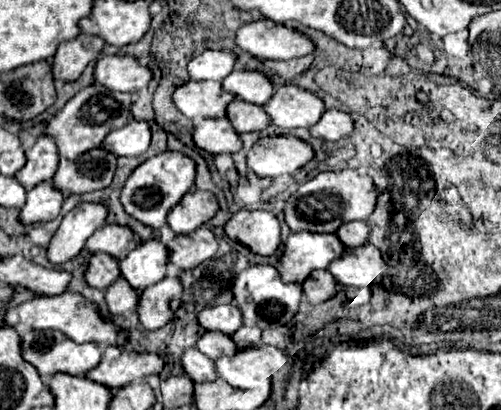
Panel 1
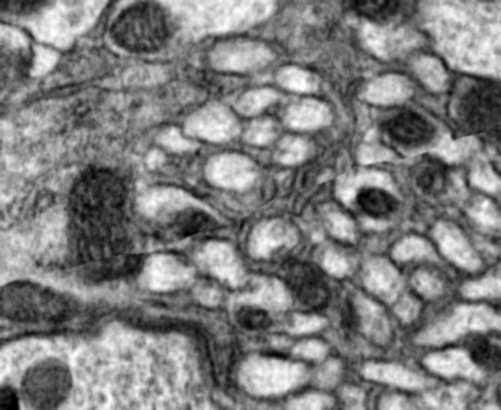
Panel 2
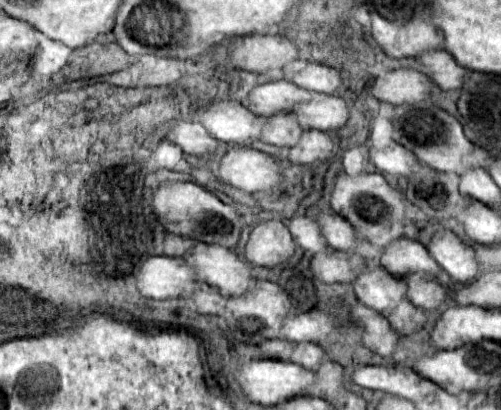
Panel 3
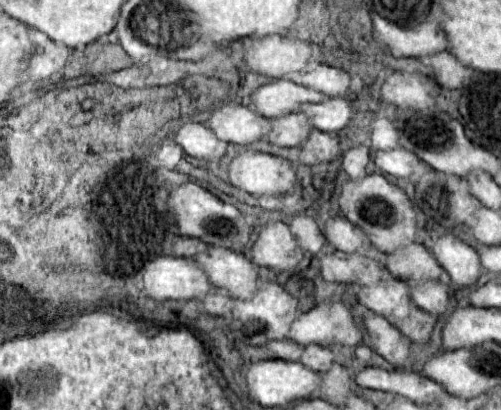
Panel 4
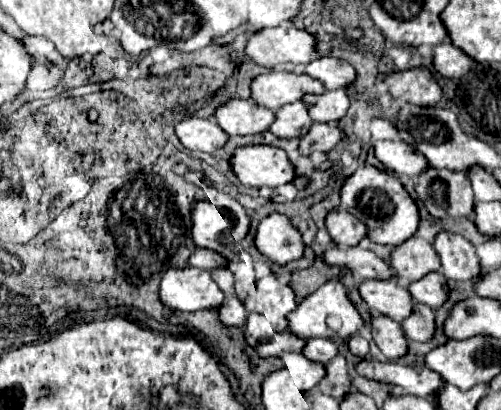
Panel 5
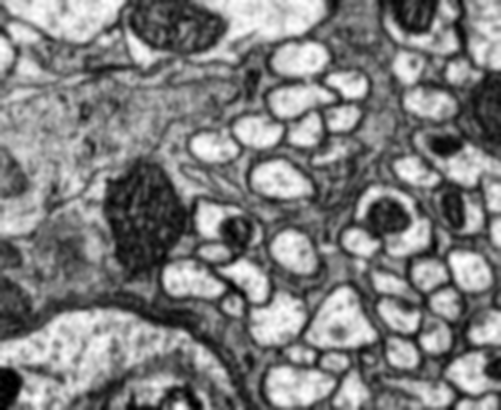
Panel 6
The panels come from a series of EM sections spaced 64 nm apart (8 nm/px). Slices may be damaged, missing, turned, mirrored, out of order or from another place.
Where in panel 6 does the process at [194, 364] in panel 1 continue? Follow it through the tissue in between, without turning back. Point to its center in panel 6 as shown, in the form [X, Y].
[353, 395]

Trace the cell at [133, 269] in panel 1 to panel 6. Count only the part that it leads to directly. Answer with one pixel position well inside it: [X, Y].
[404, 321]

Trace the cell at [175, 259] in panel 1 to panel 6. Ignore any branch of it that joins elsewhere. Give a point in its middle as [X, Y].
[385, 283]

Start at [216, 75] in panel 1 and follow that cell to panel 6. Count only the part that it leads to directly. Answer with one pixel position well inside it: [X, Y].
[352, 85]

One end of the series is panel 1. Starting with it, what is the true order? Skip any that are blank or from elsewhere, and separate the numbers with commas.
1, 2, 3, 4, 5, 6

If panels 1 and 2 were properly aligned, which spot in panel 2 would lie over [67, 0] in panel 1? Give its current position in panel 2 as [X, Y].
[434, 14]

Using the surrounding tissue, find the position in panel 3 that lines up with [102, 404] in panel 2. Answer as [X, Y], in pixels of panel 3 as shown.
[93, 408]

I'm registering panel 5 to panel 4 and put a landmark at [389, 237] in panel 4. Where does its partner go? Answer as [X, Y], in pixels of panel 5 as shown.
[382, 227]

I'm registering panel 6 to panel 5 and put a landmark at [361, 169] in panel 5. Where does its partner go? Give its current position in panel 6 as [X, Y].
[368, 179]

